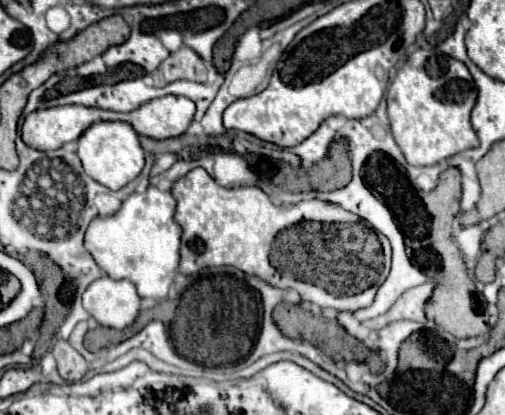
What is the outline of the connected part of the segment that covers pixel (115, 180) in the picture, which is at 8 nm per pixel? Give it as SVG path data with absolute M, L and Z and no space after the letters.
M97 122L89 126L79 138L77 154L83 162L83 170L109 190L121 190L125 184L135 180L145 166L145 152L129 122Z

